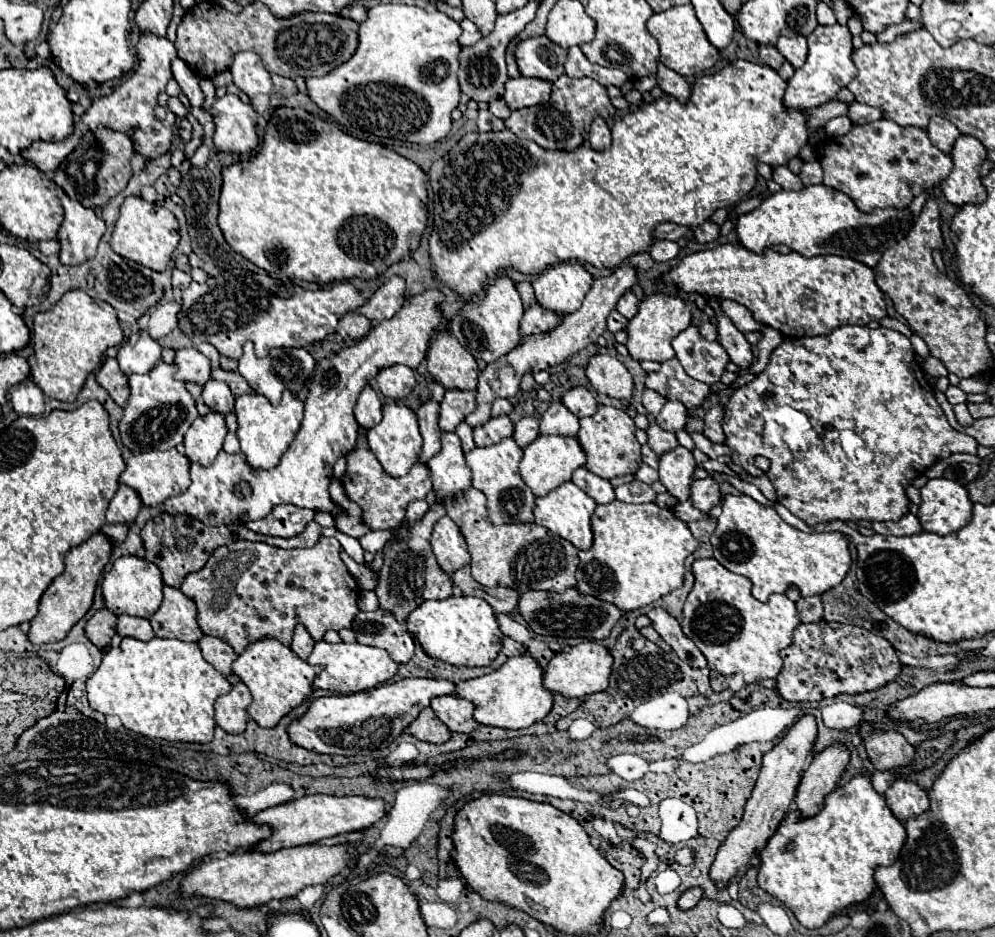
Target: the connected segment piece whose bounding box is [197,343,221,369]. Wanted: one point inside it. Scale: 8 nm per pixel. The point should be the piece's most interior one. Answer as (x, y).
(207, 349)

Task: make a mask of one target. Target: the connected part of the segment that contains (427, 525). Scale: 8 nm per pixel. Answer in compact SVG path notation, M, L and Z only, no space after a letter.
M431 503L429 511L409 529L407 537L401 541L389 541L383 549L383 567L379 571L379 585L375 589L379 607L393 611L401 623L405 623L407 615L417 609L421 603L429 599L447 599L453 597L453 581L449 573L437 563L437 557L431 549L431 531L435 522L445 515L445 507L441 503Z

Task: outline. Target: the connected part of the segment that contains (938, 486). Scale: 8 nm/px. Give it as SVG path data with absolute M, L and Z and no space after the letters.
M929 479L921 489L919 521L925 531L947 535L965 527L973 517L973 503L965 485L951 479Z

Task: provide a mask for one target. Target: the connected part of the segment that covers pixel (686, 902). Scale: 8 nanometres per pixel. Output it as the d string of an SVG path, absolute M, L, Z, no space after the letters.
M693 887L693 889L687 889L683 895L681 895L681 899L679 899L679 907L681 909L691 909L691 907L695 907L699 901L701 901L701 897L703 897L703 889L701 887Z

